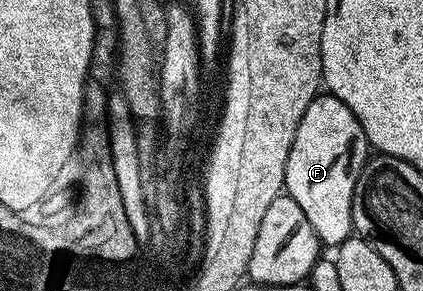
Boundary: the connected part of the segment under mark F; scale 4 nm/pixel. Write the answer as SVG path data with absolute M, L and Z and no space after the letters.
M319 95L307 111L303 111L303 119L287 155L283 189L287 196L299 203L322 246L342 245L354 232L353 192L363 164L361 148L366 145L355 115L337 97Z

